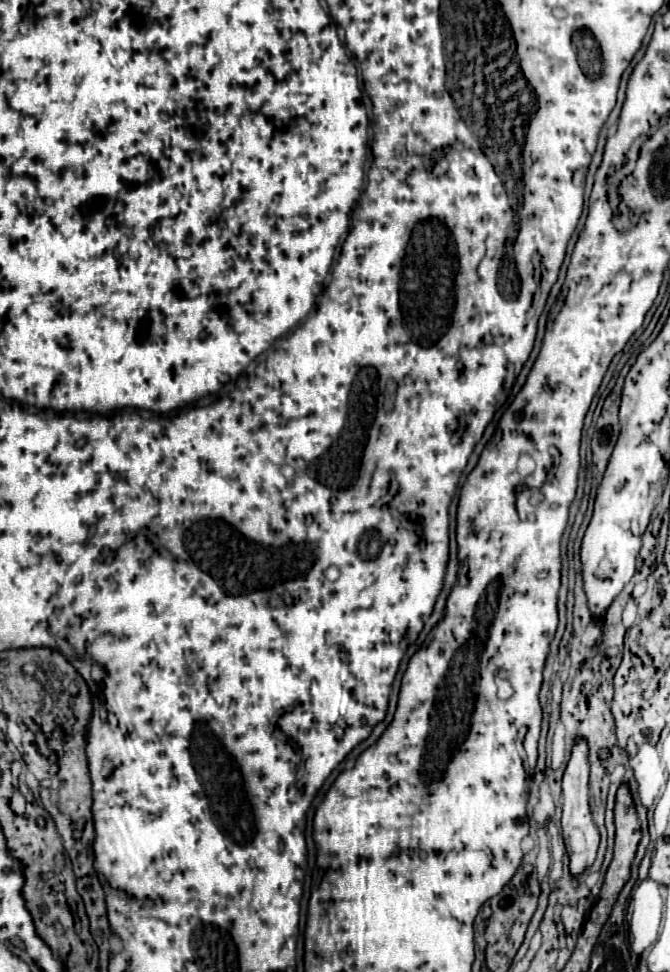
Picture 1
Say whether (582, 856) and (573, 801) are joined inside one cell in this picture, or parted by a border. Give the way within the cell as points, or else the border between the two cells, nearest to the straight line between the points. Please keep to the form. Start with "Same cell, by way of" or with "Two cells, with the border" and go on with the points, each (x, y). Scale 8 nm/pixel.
Same cell, by way of (589, 840)

